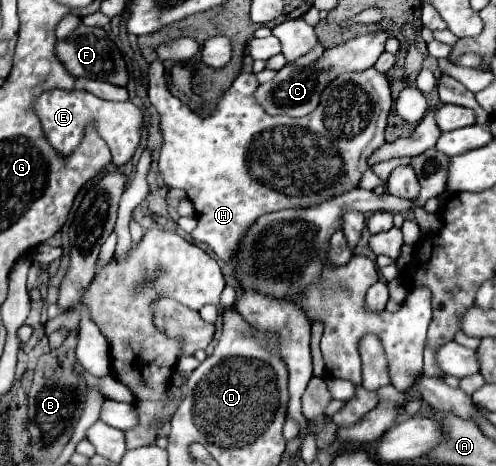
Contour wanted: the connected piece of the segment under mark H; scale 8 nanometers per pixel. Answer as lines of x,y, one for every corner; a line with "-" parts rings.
162,62
150,64
148,78
150,78
148,98
160,114
160,126
164,136
158,158
162,180
170,188
186,190
190,202
196,208
198,218
198,226
192,230
192,238
208,244
210,250
230,266
236,266
236,254
240,240
244,238
244,232
248,232
248,226
252,226
262,214
286,208
318,206
324,200
332,200
344,192
354,190
362,174
370,170
364,158
366,150
370,148
370,142
376,136
378,126
376,122
380,116
380,100
376,94
376,86
388,84
388,80
374,68
336,78
332,84
328,84
326,92
322,92
320,106
304,118
268,116
252,96
254,88
259,86
252,72
240,72
234,78
230,90
224,92
216,110
206,118
198,116
176,96
170,94

